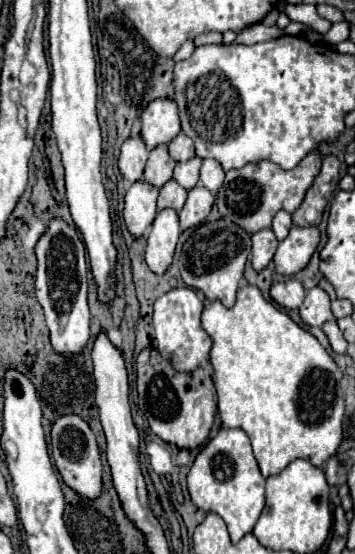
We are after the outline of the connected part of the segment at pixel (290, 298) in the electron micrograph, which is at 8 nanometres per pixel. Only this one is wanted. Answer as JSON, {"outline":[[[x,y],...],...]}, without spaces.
{"outline":[[[289,278],[289,280],[285,280],[285,282],[275,282],[275,284],[271,286],[269,294],[271,294],[271,298],[273,298],[279,306],[283,306],[283,308],[287,308],[287,310],[299,308],[299,306],[303,304],[303,296],[305,296],[303,286],[301,286],[295,278]]]}

